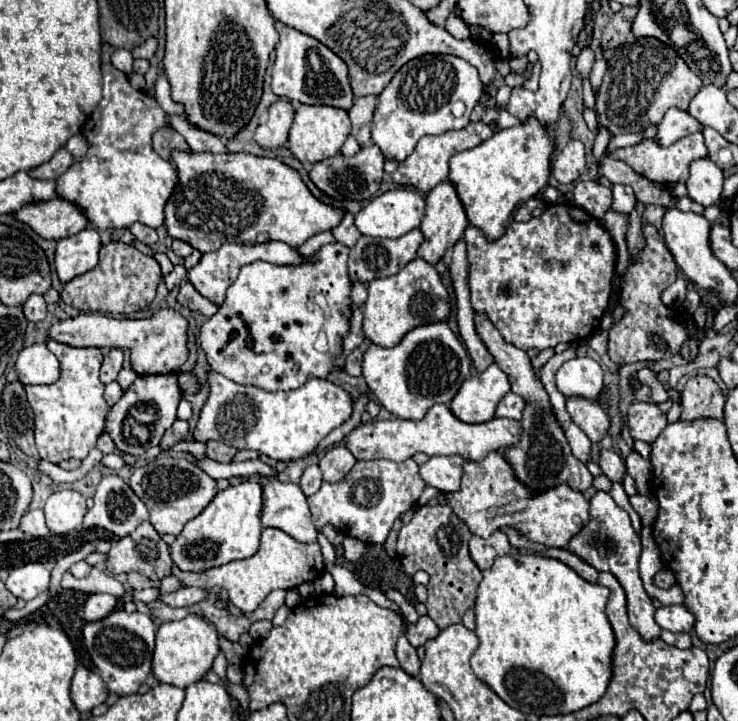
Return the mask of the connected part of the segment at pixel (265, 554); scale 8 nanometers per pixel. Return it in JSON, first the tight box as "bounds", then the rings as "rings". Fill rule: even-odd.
{"bounds":[171,527,323,613],"rings":[[[265,527],[261,533],[261,547],[259,551],[241,561],[231,561],[227,565],[207,569],[203,573],[187,573],[181,571],[177,565],[171,567],[171,575],[175,575],[183,585],[193,585],[199,589],[213,589],[221,587],[229,593],[229,601],[239,607],[243,613],[251,613],[259,607],[259,603],[275,589],[293,589],[299,587],[305,581],[315,581],[323,573],[323,555],[319,541],[315,543],[299,543],[293,537],[289,537],[281,529]]]}

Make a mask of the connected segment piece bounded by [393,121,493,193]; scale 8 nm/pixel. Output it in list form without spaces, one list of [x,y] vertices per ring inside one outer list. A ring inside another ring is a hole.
[[[469,123],[467,127],[463,129],[457,129],[457,131],[447,131],[447,133],[441,133],[441,135],[425,135],[419,139],[415,151],[399,163],[399,167],[395,169],[393,173],[393,181],[399,183],[399,185],[411,185],[415,187],[417,191],[423,191],[423,193],[429,193],[437,183],[445,181],[447,179],[447,173],[449,173],[449,159],[459,153],[459,151],[465,151],[465,149],[471,149],[475,145],[479,145],[481,141],[489,139],[493,135],[493,129],[485,123]]]

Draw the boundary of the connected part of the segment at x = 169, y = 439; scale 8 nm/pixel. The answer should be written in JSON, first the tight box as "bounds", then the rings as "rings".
{"bounds":[159,419,189,451],"rings":[[[177,419],[177,421],[173,423],[173,427],[165,431],[165,435],[163,435],[163,439],[161,439],[159,447],[161,447],[163,451],[169,451],[169,449],[171,449],[175,443],[179,443],[181,439],[185,439],[187,431],[189,431],[189,425],[187,425],[187,421],[181,421],[181,419]]]}

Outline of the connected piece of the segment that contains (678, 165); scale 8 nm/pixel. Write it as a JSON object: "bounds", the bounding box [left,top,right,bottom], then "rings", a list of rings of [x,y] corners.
{"bounds":[605,133,709,185],"rings":[[[693,133],[693,135],[687,135],[687,137],[679,139],[679,141],[675,141],[669,147],[661,147],[655,139],[643,139],[641,143],[631,145],[631,147],[621,147],[621,149],[615,149],[615,151],[605,151],[605,155],[611,157],[611,159],[625,161],[627,165],[633,167],[635,173],[645,175],[645,179],[649,179],[653,183],[673,185],[673,183],[685,183],[687,177],[689,177],[691,161],[707,157],[709,151],[707,151],[707,147],[703,143],[703,135],[701,133]]]}

